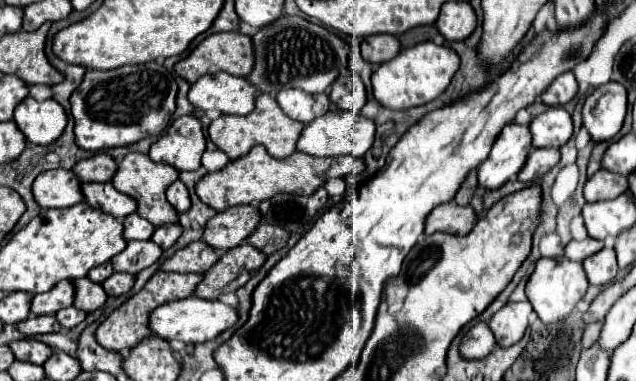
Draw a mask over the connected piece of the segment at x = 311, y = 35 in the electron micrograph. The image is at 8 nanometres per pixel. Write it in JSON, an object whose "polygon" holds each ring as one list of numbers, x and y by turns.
{"polygon":[[282,16,252,38,256,64,248,80,260,92,280,92,286,88,300,88,308,94,326,92,338,74,348,68,348,44,330,30,312,24,300,16]]}

